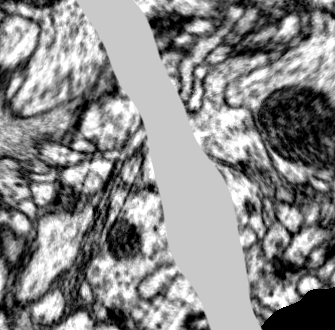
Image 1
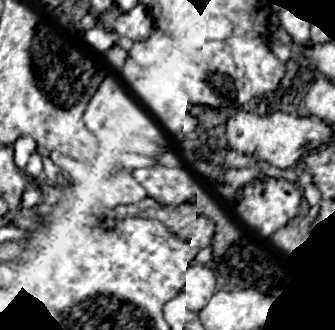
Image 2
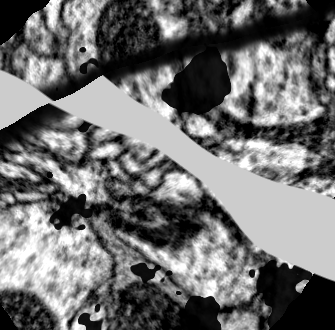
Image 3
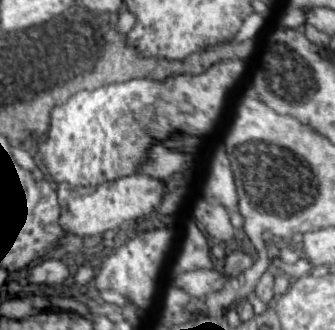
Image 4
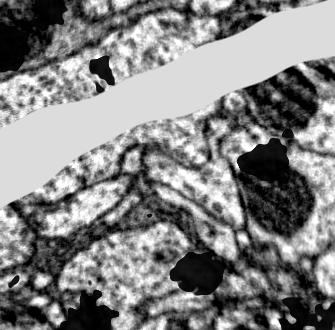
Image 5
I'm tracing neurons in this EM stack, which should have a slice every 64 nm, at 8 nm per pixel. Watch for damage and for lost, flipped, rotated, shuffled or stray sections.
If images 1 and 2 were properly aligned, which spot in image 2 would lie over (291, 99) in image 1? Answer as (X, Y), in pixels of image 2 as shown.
(49, 88)

